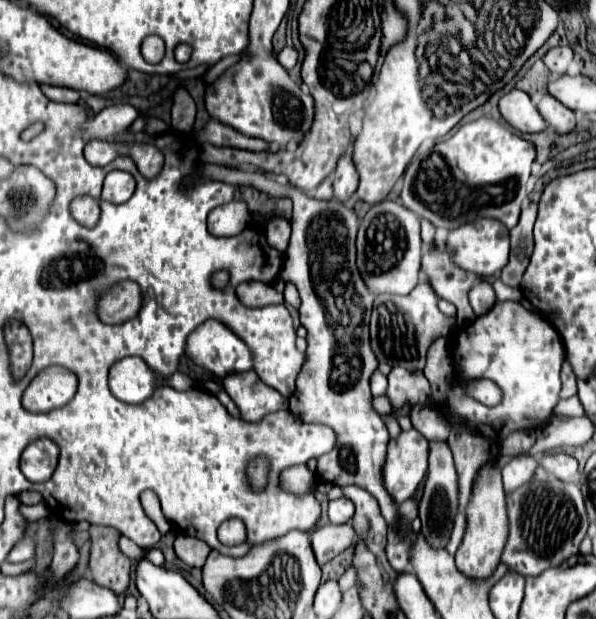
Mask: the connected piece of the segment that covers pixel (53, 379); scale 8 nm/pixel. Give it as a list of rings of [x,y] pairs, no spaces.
[[[64,367],[40,371],[22,395],[22,407],[32,413],[44,413],[66,405],[76,395],[76,379]]]

